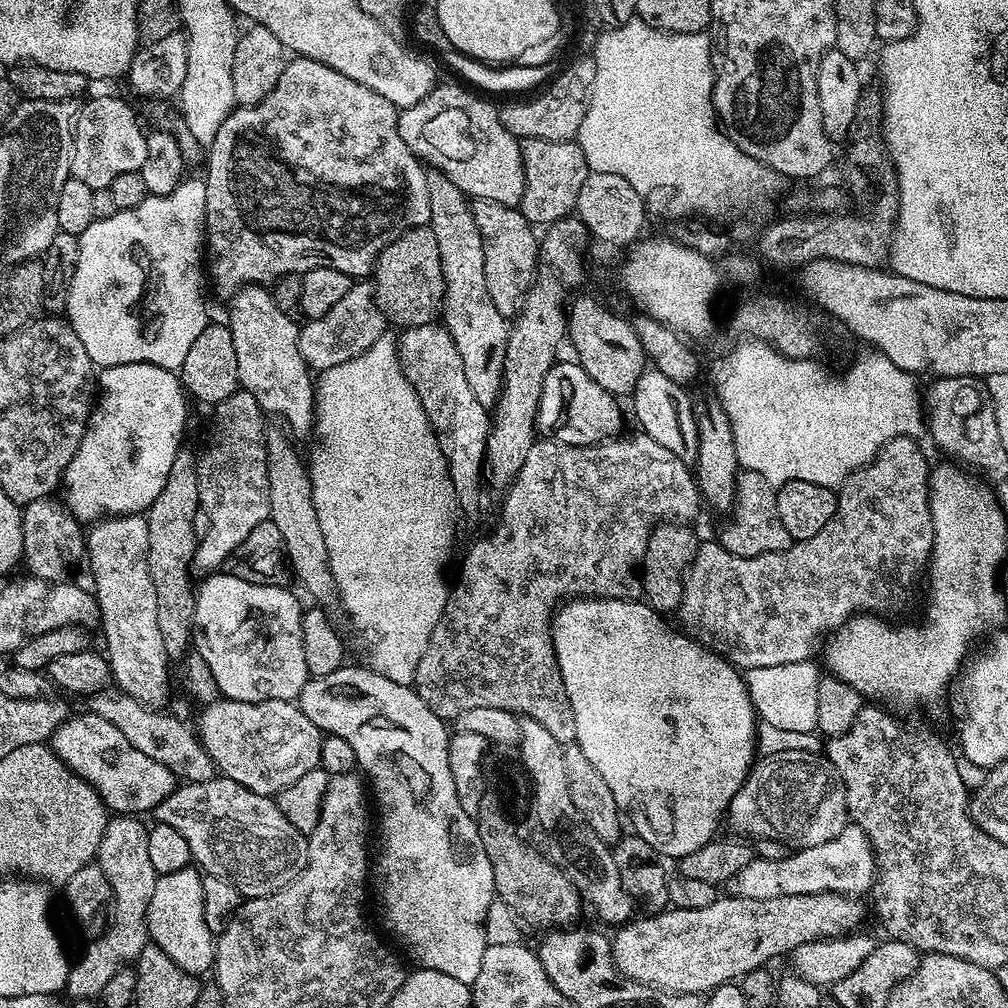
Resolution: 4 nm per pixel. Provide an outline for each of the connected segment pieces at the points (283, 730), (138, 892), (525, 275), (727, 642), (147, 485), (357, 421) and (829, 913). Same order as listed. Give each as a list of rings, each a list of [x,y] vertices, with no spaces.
[[[284,699],[248,703],[216,700],[203,705],[198,737],[217,771],[263,796],[276,796],[319,767],[324,734],[297,703]]]
[[[116,814],[109,819],[106,834],[96,851],[96,860],[111,886],[112,899],[104,931],[93,937],[80,958],[68,969],[65,993],[74,998],[96,998],[110,982],[110,978],[125,964],[135,963],[142,950],[150,942],[148,938],[148,910],[160,875],[150,863],[146,851],[148,828],[143,819],[132,814]]]
[[[476,200],[474,204],[476,225],[484,239],[484,265],[486,266],[486,290],[498,306],[498,314],[515,317],[521,303],[534,283],[538,267],[538,236],[519,207],[499,204],[493,200]]]
[[[910,436],[894,438],[877,454],[875,460],[871,460],[869,464],[864,464],[857,472],[849,474],[838,489],[836,509],[830,518],[830,522],[826,522],[826,526],[822,526],[822,530],[818,530],[818,534],[814,534],[814,538],[795,541],[789,548],[781,552],[763,552],[757,556],[730,554],[730,550],[726,550],[718,542],[701,543],[696,549],[696,558],[688,565],[684,577],[684,593],[678,609],[681,624],[679,627],[693,640],[697,640],[712,652],[723,656],[725,660],[735,664],[737,668],[751,670],[758,666],[780,666],[786,662],[812,660],[815,657],[815,652],[817,655],[825,637],[835,632],[837,628],[841,628],[854,615],[875,614],[881,618],[896,618],[892,616],[906,611],[916,600],[916,587],[919,584],[921,587],[922,577],[925,575],[934,546],[934,526],[932,525],[930,502],[928,501],[930,463],[928,464],[923,450],[916,443],[917,441]]]
[[[119,364],[104,368],[101,373],[98,376],[98,399],[88,428],[62,481],[63,487],[68,487],[68,511],[88,522],[121,514],[147,513],[161,493],[175,455],[182,447],[180,439],[188,420],[188,404],[184,401],[186,391],[181,377],[173,369],[153,364]]]
[[[391,335],[379,336],[362,354],[350,358],[350,362],[342,362],[338,366],[323,369],[314,380],[314,437],[316,445],[312,453],[307,453],[306,467],[312,483],[314,510],[318,514],[318,526],[322,526],[322,538],[326,538],[326,550],[332,577],[336,583],[338,604],[344,607],[346,615],[352,619],[358,635],[364,639],[364,648],[368,651],[367,663],[378,674],[390,678],[390,682],[411,685],[416,678],[418,658],[422,650],[430,642],[430,634],[434,634],[434,626],[438,626],[438,618],[442,618],[442,610],[448,601],[449,581],[444,581],[444,567],[448,564],[448,555],[452,552],[452,539],[456,536],[456,512],[458,501],[456,491],[450,478],[448,459],[438,446],[438,438],[426,418],[426,410],[422,410],[422,402],[410,386],[406,374],[400,365],[400,350]]]
[[[819,892],[818,894],[806,894],[805,896],[779,896],[778,898],[742,898],[731,894],[721,895],[710,906],[702,906],[699,910],[682,910],[681,908],[669,907],[667,910],[657,911],[655,914],[644,914],[639,918],[633,918],[626,924],[621,924],[615,929],[616,936],[611,937],[612,960],[616,968],[629,980],[639,980],[641,984],[650,984],[664,989],[666,992],[691,992],[693,994],[707,994],[719,984],[730,984],[739,981],[740,977],[752,972],[755,968],[765,967],[775,956],[787,957],[800,944],[805,944],[811,940],[822,940],[829,936],[842,936],[861,927],[860,919],[864,916],[864,908],[859,904],[857,897],[852,894],[842,892]]]

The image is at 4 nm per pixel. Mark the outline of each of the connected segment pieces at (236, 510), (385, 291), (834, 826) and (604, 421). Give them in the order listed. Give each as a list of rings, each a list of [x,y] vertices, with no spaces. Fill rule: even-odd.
[[[238,390],[234,394],[230,394],[230,398],[226,398],[220,404],[215,405],[216,421],[212,424],[212,437],[208,440],[208,445],[204,448],[204,453],[201,451],[198,456],[199,464],[197,466],[198,474],[198,490],[200,491],[199,511],[202,513],[203,519],[208,519],[208,533],[199,537],[196,545],[196,553],[193,556],[193,565],[198,569],[201,568],[201,573],[211,574],[217,570],[223,569],[227,565],[228,557],[232,551],[242,544],[246,534],[250,534],[250,530],[254,530],[254,526],[258,526],[261,522],[268,519],[268,511],[270,510],[270,490],[268,489],[268,455],[266,454],[266,421],[265,415],[254,396],[249,392]]]
[[[431,227],[409,228],[393,244],[382,249],[376,257],[375,276],[376,304],[389,325],[400,324],[399,327],[405,329],[430,324],[437,319],[444,303],[444,275],[438,258],[438,238],[434,238]]]
[[[796,749],[761,755],[729,802],[726,820],[744,838],[777,840],[792,850],[818,846],[842,834],[850,822],[846,786],[827,755],[820,752]]]
[[[557,362],[542,382],[542,394],[538,402],[536,427],[541,437],[557,440],[575,448],[595,446],[609,438],[621,435],[624,416],[620,413],[621,401],[612,396],[578,362]]]

